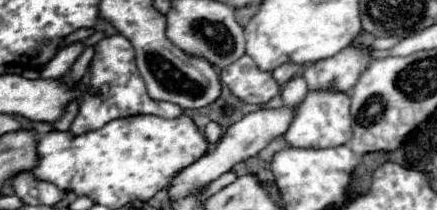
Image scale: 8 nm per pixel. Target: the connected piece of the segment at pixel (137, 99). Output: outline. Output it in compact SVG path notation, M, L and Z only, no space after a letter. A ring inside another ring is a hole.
M121 34L107 36L95 46L95 56L93 56L93 64L89 64L89 72L91 72L89 88L79 98L79 114L69 128L69 134L73 134L73 136L81 136L85 132L99 130L109 120L123 118L123 116L155 114L161 118L179 118L183 114L183 110L179 106L175 106L171 102L157 102L147 96L139 70L135 66L135 50L133 50L131 42Z

